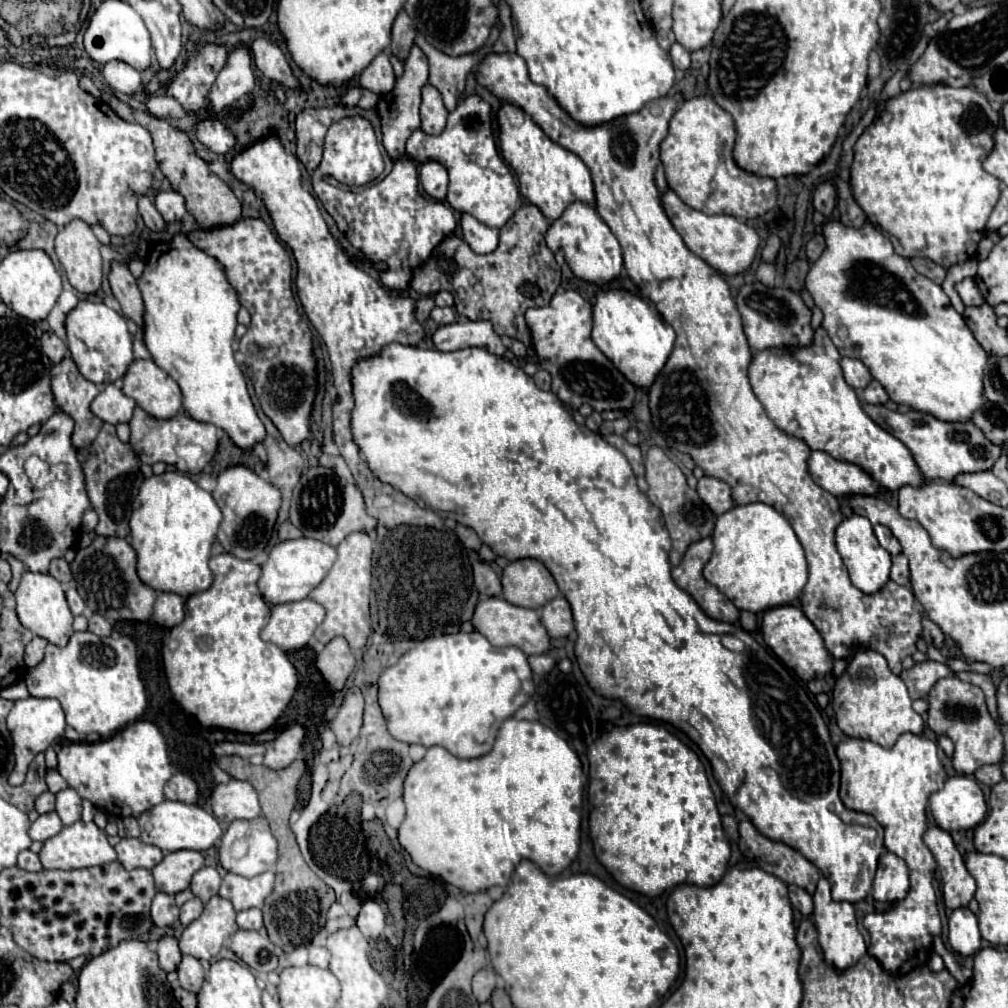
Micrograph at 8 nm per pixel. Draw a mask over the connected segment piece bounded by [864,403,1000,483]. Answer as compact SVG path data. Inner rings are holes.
M864 403L864 411L868 411L868 415L872 415L872 419L876 419L876 423L880 423L880 427L884 427L888 433L896 435L912 451L912 457L918 463L922 475L930 481L942 479L942 481L952 483L952 479L958 473L992 469L994 461L1000 457L1000 447L990 443L972 421L968 421L964 425L962 423L946 423L946 421L940 421L922 411L908 411L902 415L898 411L886 409L884 405L870 405L870 403Z

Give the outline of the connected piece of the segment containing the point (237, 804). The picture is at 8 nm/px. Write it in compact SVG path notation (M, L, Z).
M230 779L226 785L218 785L210 799L214 815L226 823L234 819L256 819L260 815L256 789L248 781Z

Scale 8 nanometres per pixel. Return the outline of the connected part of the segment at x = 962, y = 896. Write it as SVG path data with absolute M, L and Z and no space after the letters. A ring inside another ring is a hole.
M928 825L924 833L924 843L932 851L940 875L942 875L942 895L944 903L950 909L966 907L976 891L976 881L968 873L962 855L958 853L952 837L948 831L940 829L938 825Z

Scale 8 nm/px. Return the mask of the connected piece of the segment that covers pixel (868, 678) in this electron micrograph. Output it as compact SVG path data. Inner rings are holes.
M858 651L832 693L836 723L852 739L870 739L880 747L892 747L902 733L922 735L924 719L912 709L904 681L888 669L886 659L876 651Z

